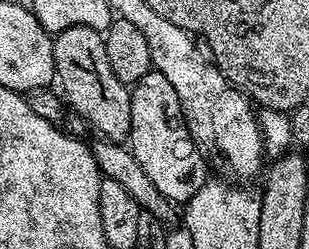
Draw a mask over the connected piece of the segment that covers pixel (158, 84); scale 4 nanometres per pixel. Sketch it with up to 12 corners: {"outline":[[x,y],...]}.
{"outline":[[165,75],[129,94],[128,148],[151,183],[188,203],[207,180]]}

